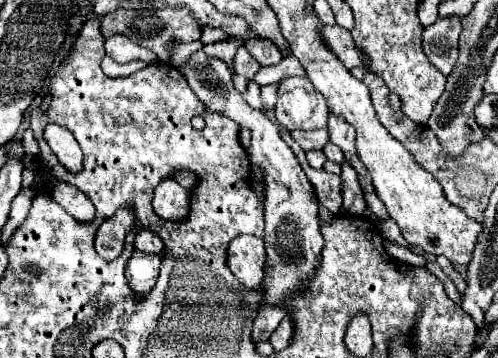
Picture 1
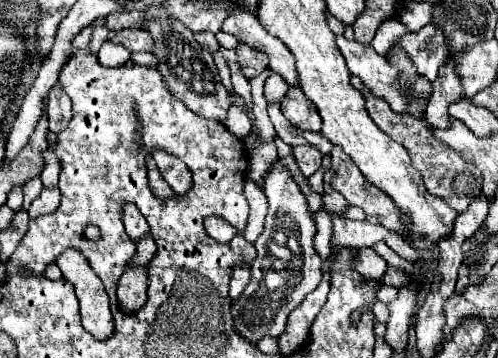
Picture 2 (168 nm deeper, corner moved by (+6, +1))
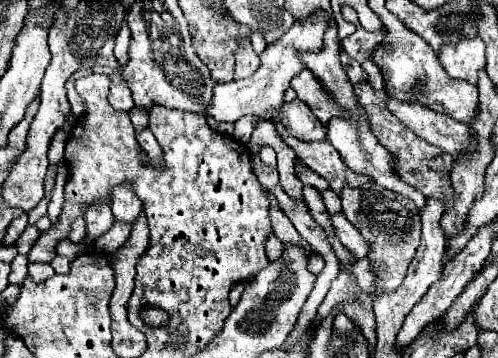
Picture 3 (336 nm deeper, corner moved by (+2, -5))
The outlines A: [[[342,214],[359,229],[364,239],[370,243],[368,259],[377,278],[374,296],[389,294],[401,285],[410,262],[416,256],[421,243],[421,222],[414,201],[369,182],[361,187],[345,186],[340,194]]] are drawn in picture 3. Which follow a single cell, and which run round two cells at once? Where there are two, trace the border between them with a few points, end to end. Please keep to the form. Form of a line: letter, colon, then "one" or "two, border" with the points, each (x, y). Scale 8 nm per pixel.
A: one

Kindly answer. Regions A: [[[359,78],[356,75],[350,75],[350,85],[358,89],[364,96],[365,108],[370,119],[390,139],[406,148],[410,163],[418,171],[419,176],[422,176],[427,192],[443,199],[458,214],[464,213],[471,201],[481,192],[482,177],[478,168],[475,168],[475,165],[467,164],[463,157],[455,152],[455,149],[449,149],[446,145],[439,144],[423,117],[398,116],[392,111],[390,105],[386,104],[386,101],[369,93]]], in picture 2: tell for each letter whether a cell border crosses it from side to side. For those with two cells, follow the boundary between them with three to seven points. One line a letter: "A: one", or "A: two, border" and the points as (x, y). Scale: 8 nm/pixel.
A: one

